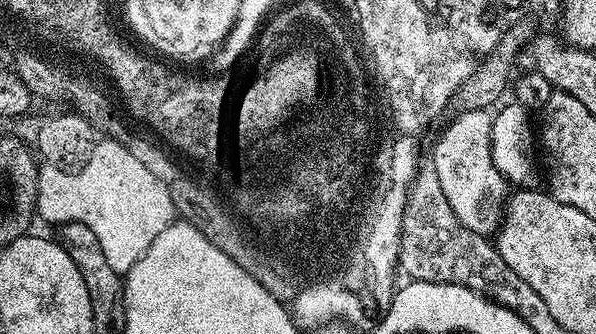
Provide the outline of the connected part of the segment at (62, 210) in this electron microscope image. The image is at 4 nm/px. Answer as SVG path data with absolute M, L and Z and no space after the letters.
M103 139L99 144L99 149L92 157L92 163L87 165L80 173L80 176L67 177L65 172L57 173L55 165L47 163L39 166L38 175L38 193L40 194L40 208L44 214L39 220L44 223L50 223L53 227L59 227L70 223L84 223L98 235L98 247L102 247L102 255L106 255L106 263L114 267L114 271L121 275L127 275L130 267L146 255L150 243L166 231L168 225L177 220L178 214L174 203L170 199L170 191L158 175L151 174L146 169L142 161L139 161L130 153L130 151L121 142L113 139Z

